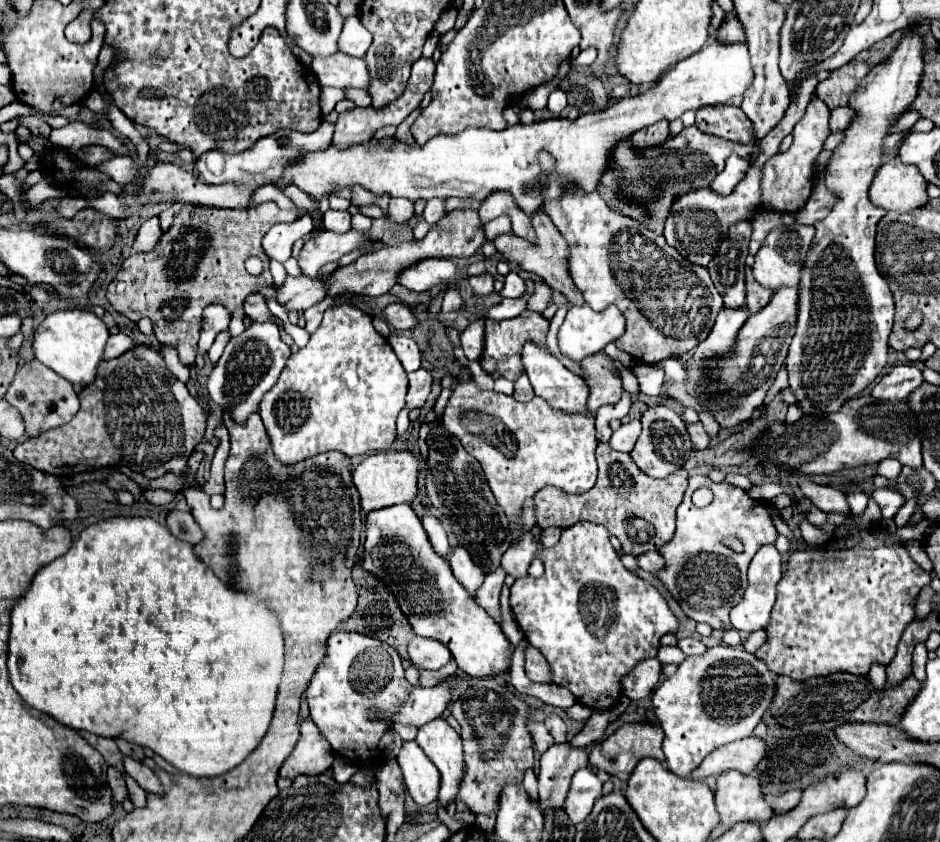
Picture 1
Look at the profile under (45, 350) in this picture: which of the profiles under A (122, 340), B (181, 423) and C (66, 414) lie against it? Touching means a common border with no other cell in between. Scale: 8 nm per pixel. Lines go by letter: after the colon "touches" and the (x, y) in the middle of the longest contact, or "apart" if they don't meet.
A: touches (105, 346)
B: touches (95, 376)
C: touches (54, 371)

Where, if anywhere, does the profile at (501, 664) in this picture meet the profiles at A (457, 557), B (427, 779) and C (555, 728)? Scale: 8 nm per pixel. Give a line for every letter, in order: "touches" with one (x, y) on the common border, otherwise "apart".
A: touches (458, 579)
B: apart
C: apart

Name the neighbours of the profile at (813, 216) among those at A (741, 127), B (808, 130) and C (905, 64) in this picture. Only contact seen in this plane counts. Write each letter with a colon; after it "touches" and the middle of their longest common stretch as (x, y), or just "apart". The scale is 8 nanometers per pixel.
A: apart
B: touches (808, 197)
C: touches (833, 206)

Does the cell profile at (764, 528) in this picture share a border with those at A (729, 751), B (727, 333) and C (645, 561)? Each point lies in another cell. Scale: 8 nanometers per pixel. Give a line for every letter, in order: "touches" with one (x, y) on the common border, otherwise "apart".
A: apart
B: apart
C: touches (663, 561)

